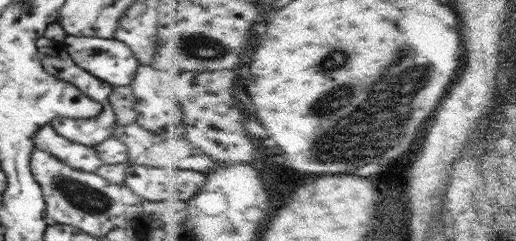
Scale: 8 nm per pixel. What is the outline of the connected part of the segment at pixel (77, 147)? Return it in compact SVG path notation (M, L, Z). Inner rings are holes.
M44 125L33 134L34 146L58 158L73 169L95 172L103 163L94 147L78 144L58 134L50 125Z

